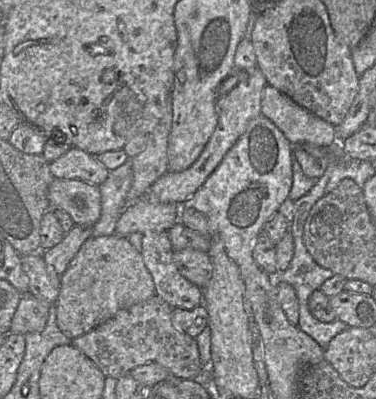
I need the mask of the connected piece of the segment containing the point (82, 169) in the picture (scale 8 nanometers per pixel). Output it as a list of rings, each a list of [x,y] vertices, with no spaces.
[[[76,147],[50,162],[49,169],[54,178],[79,179],[96,186],[100,186],[109,174],[95,156]]]

